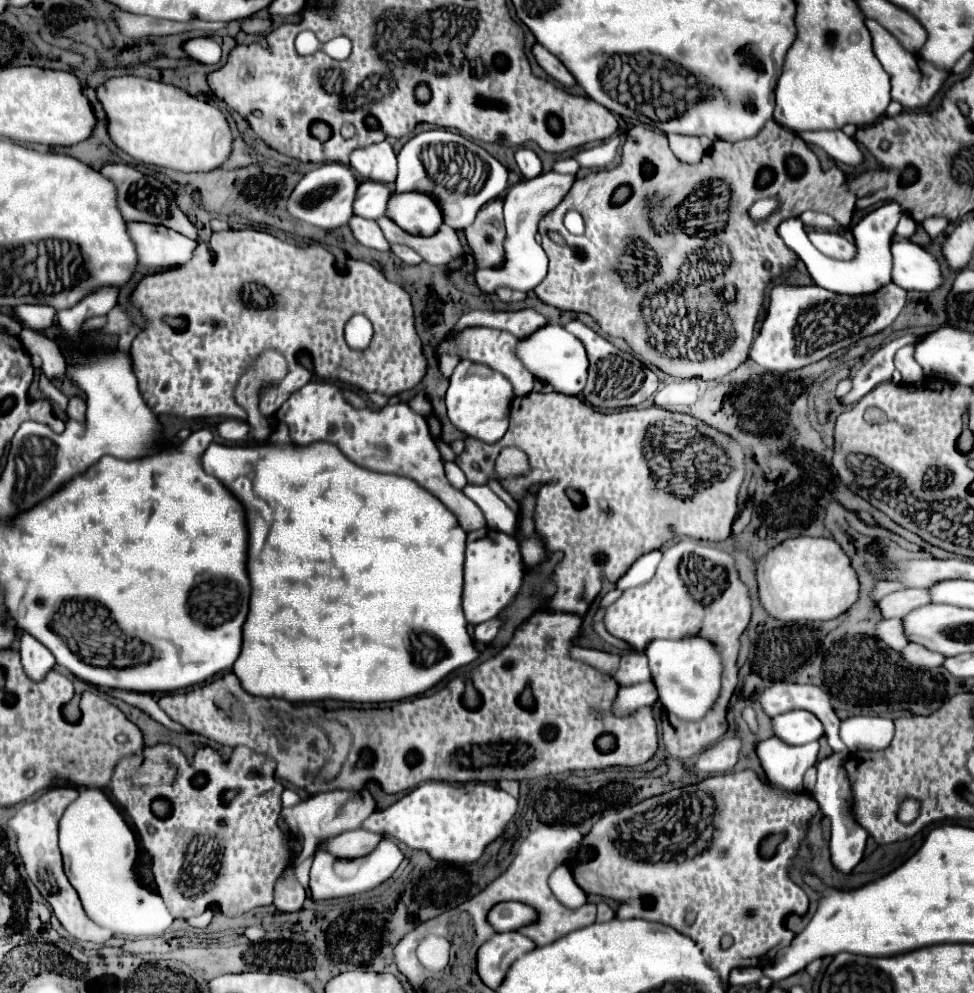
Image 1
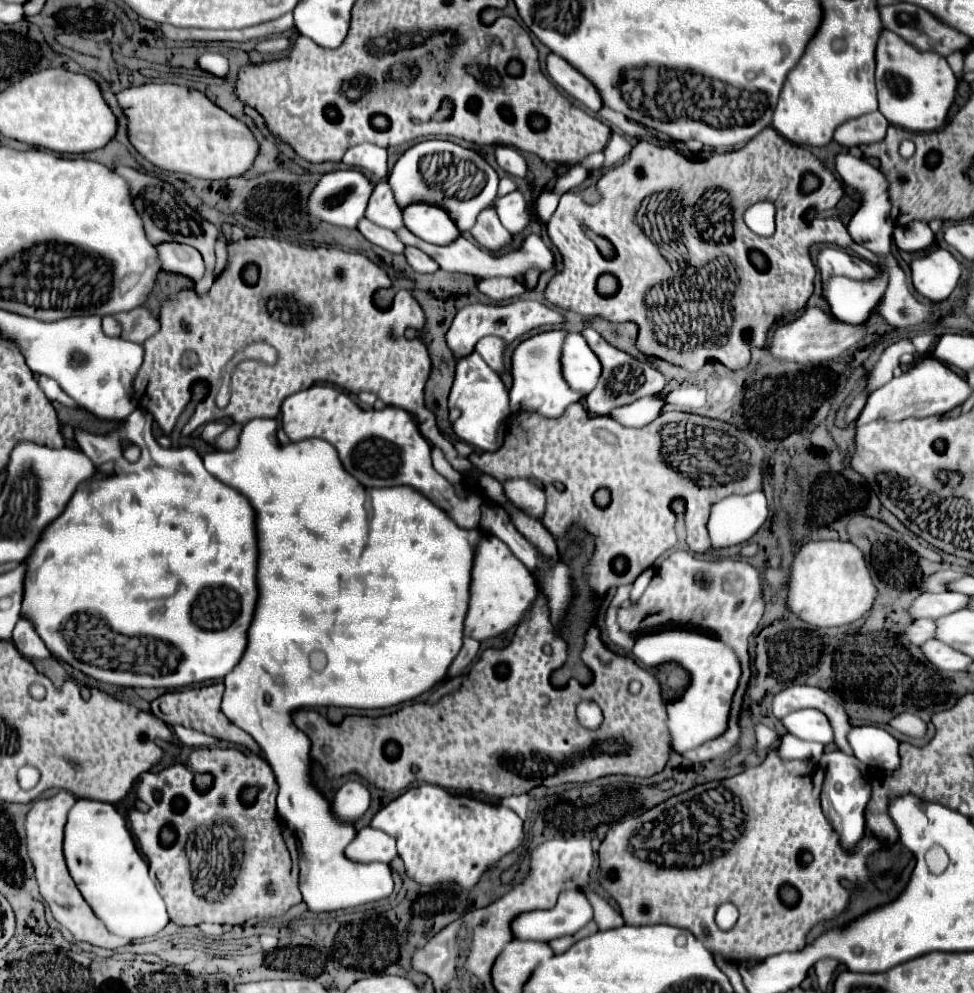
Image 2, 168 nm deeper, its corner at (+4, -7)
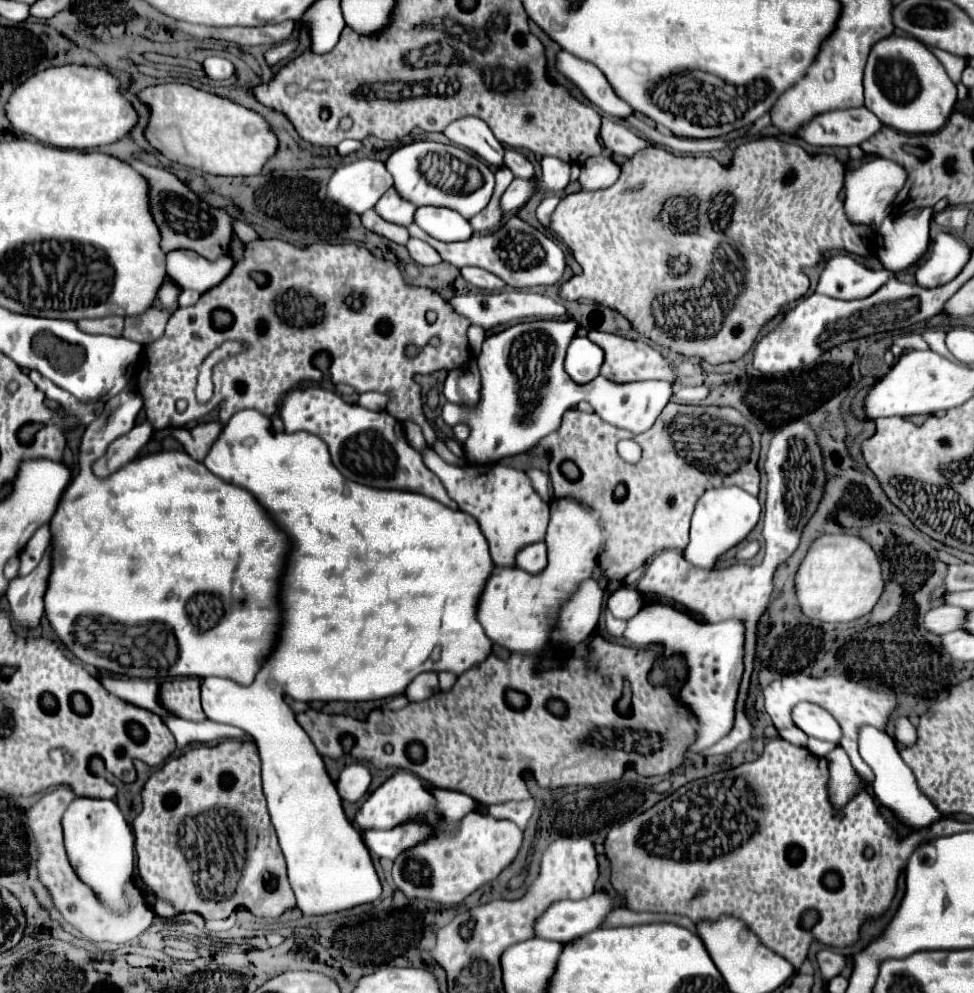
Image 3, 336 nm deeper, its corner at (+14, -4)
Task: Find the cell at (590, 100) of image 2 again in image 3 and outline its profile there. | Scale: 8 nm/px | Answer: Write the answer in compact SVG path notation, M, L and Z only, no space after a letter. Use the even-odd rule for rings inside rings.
M562 50L558 54L556 68L566 78L570 78L592 104L602 108L606 114L616 116L616 118L628 118L630 114L634 114L634 110L624 100L618 100L616 92L612 90L606 76L602 78L602 70L598 66L594 66L592 62L582 60L582 58L572 56L570 52Z

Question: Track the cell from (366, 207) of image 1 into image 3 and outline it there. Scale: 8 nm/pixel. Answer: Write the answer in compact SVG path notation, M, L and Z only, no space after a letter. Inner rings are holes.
M390 188L386 192L386 196L382 196L382 200L376 204L376 212L392 222L392 224L400 224L400 226L410 226L414 222L414 212L418 210L418 206L414 206L410 200L404 200L396 188Z

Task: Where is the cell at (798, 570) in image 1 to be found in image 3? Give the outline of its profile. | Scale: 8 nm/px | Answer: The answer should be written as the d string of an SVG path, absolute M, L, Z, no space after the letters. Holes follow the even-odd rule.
M820 536L808 550L796 574L796 594L802 612L822 622L852 622L866 616L884 592L880 558L860 536Z

